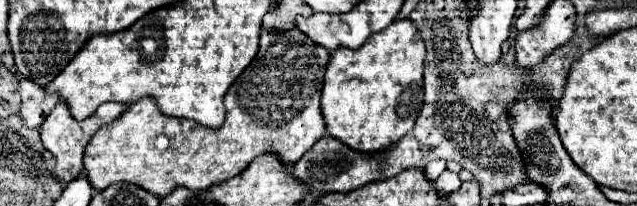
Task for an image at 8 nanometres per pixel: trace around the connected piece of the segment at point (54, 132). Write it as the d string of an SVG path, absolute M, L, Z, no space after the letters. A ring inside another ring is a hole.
M59 104L53 108L53 112L45 118L43 126L41 126L41 142L43 146L57 158L57 166L55 166L55 176L65 180L65 182L71 182L75 180L81 172L83 172L83 152L89 144L89 140L93 138L93 134L105 126L105 124L111 124L113 120L117 120L123 112L125 112L125 104L101 104L95 112L95 116L87 118L87 120L75 120L67 108L67 104Z

